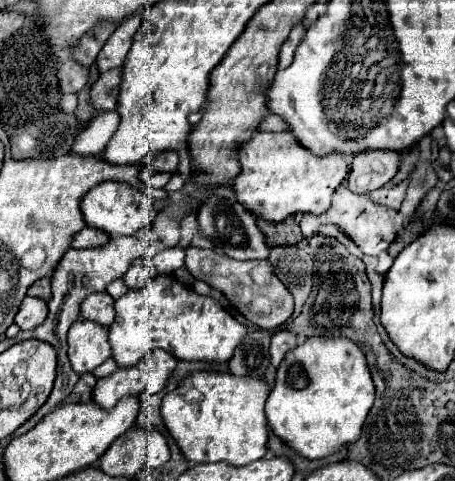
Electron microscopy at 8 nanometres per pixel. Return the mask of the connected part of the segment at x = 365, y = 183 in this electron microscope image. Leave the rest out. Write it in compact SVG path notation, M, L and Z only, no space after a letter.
M373 149L357 153L351 161L347 187L353 193L371 193L395 177L399 169L399 153L391 149Z

